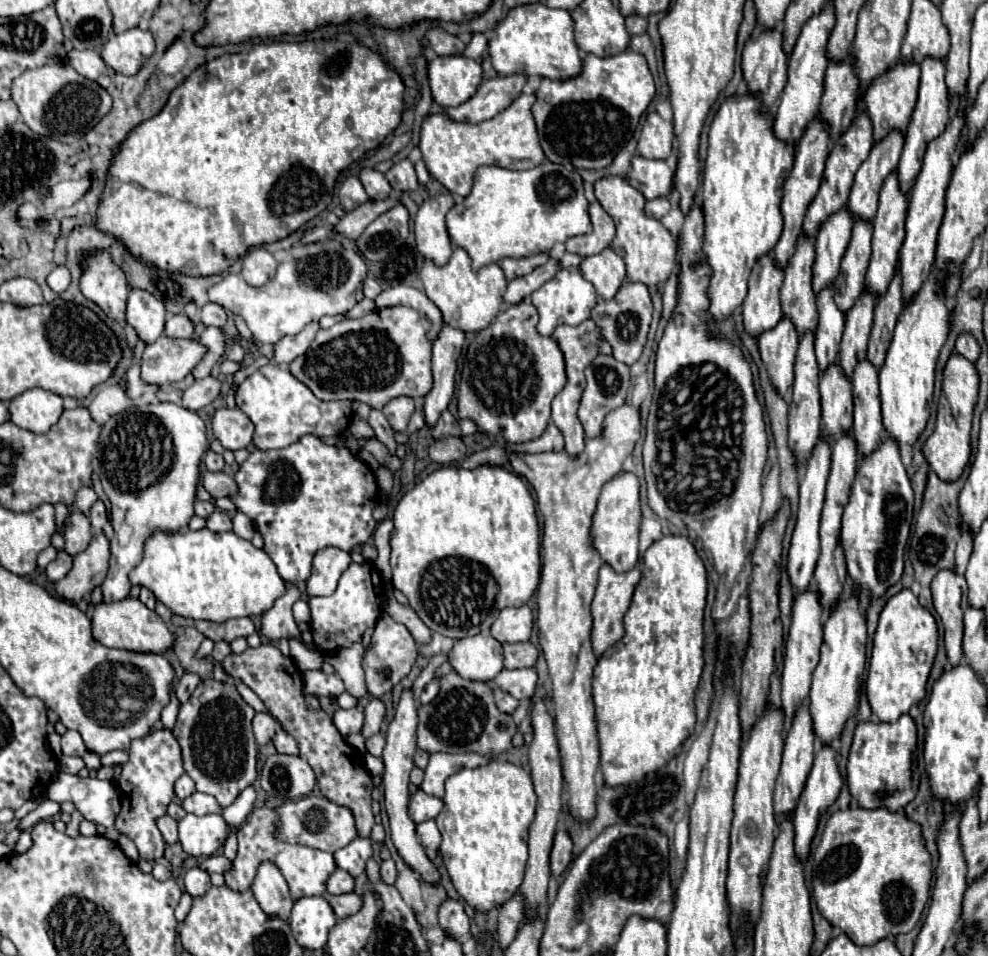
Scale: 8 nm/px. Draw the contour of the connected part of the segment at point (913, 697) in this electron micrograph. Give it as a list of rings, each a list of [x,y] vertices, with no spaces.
[[[902,589],[890,597],[880,613],[866,679],[866,695],[872,713],[880,721],[898,721],[900,715],[908,713],[914,703],[920,703],[926,697],[926,681],[936,649],[938,625],[934,615],[918,603],[916,595],[910,589]]]

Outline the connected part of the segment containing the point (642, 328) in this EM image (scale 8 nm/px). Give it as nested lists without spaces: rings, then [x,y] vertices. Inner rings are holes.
[[[624,281],[618,293],[610,301],[602,301],[594,307],[590,319],[598,325],[600,335],[612,345],[614,357],[626,365],[632,365],[646,345],[648,325],[652,321],[652,299],[648,293],[648,287],[642,283],[630,283]]]

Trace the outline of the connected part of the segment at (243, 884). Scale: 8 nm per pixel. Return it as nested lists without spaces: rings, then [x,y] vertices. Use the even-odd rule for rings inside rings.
[[[254,809],[252,815],[248,817],[248,821],[238,829],[238,855],[232,861],[232,867],[228,871],[224,871],[224,885],[230,887],[232,891],[248,891],[252,887],[254,875],[260,867],[260,863],[270,861],[274,863],[280,873],[284,875],[288,887],[290,887],[290,897],[292,901],[298,901],[300,897],[306,895],[322,895],[326,897],[326,881],[330,877],[330,873],[334,873],[336,863],[332,853],[324,853],[318,849],[310,849],[310,847],[302,847],[302,845],[288,845],[282,843],[280,839],[274,837],[274,811],[272,809]]]

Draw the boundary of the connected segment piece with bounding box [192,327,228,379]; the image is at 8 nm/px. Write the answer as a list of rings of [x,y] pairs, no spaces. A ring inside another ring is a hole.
[[[206,327],[204,333],[198,337],[198,341],[206,347],[206,355],[202,357],[202,361],[194,367],[192,375],[196,379],[204,379],[206,375],[210,375],[212,367],[220,363],[220,359],[224,357],[226,353],[226,337],[224,337],[224,331],[218,329],[218,327]]]

